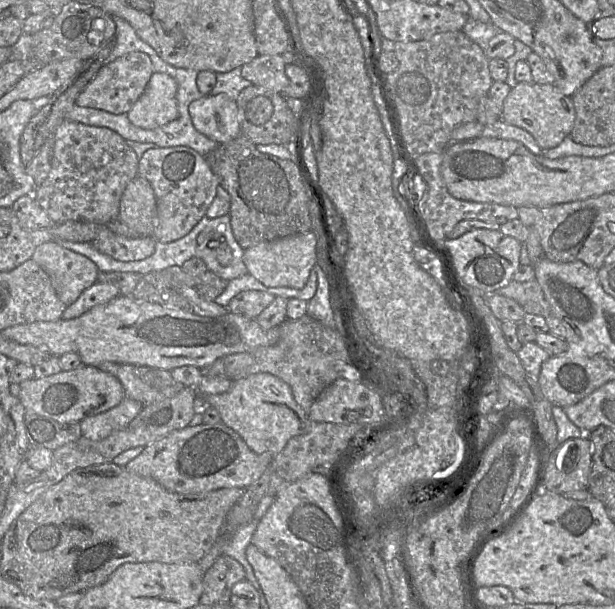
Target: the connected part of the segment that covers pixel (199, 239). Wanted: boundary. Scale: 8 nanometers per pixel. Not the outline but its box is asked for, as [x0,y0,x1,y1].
[53,213,247,281]

